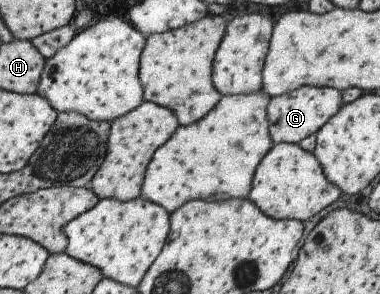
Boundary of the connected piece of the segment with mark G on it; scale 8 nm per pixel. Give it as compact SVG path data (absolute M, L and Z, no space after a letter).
M302 86L293 92L274 96L267 107L271 138L274 143L288 142L299 144L309 135L316 134L331 117L334 117L340 111L343 104L343 95L336 88Z

